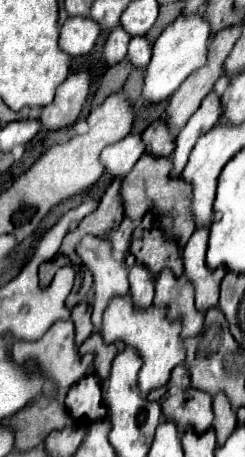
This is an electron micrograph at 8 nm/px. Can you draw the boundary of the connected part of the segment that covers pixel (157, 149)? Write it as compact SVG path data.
M156 120L154 124L150 124L144 134L142 140L146 144L146 152L154 154L156 158L160 156L170 156L172 148L174 148L174 136L170 132L166 132L162 120Z

